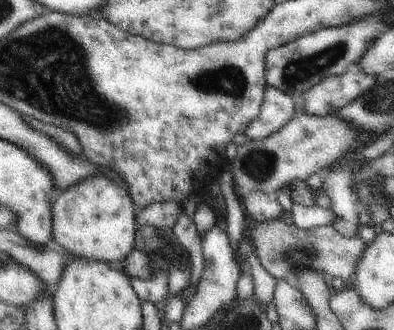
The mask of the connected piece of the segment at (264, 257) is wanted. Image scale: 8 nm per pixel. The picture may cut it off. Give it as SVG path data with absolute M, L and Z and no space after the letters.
M282 218L270 220L270 222L252 222L252 226L246 230L248 240L252 240L252 252L260 260L270 276L275 279L288 279L298 270L316 270L322 272L327 278L342 278L349 283L357 269L357 264L364 248L367 246L357 234L352 238L342 236L332 226L318 226L302 230L295 224L288 224Z

